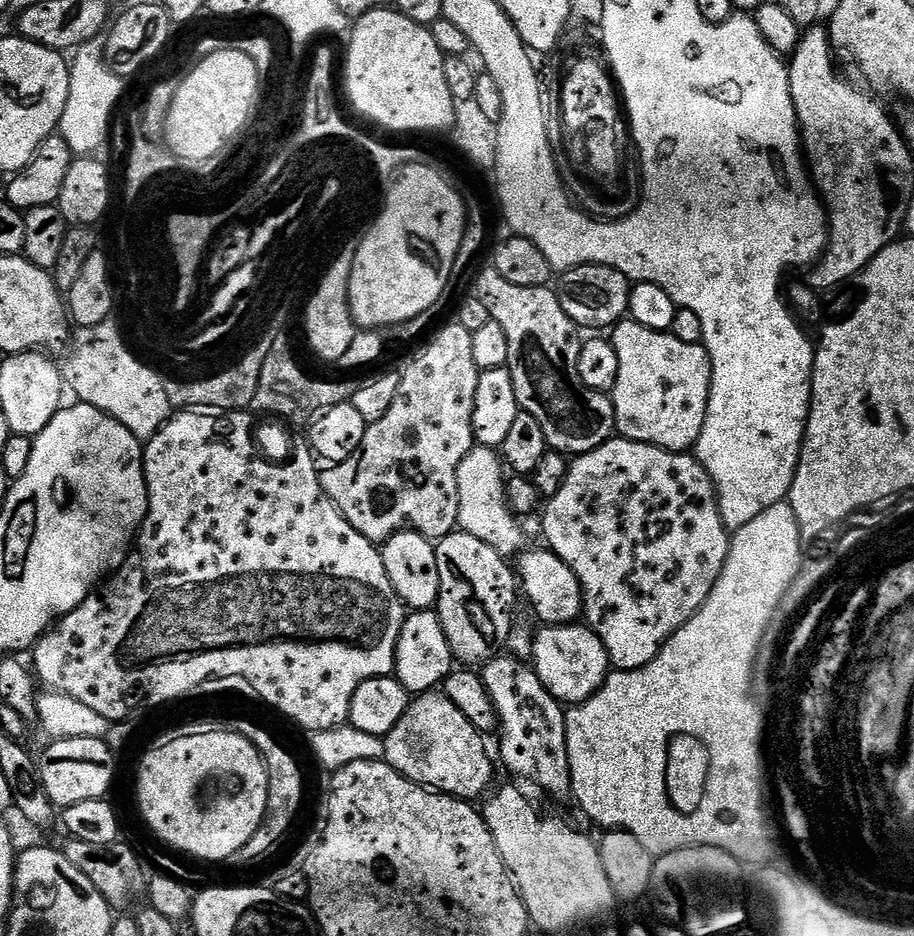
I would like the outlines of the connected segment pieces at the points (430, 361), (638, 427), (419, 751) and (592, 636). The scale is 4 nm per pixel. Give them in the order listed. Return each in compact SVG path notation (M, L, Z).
M458 322L452 324L445 323L440 331L415 353L416 356L409 362L400 372L400 381L398 382L398 394L394 397L394 403L390 406L390 410L386 410L383 418L378 418L378 422L368 425L366 434L362 438L362 446L358 446L358 450L354 450L354 454L350 454L350 458L346 458L341 464L334 464L325 467L320 472L320 485L323 486L325 494L334 502L334 506L338 506L338 510L346 518L346 522L350 522L350 526L354 526L354 530L358 530L358 534L362 534L367 540L373 544L383 545L385 540L389 540L395 532L421 532L427 540L439 542L442 538L449 536L451 532L457 531L460 522L460 503L458 502L458 466L462 462L462 458L466 458L466 454L474 446L472 439L472 419L474 418L474 394L478 390L478 378L480 377L480 368L474 366L474 342L472 341L472 332L466 330Z
M625 318L619 324L615 325L611 329L610 339L614 350L618 350L618 382L610 393L612 404L616 407L616 432L623 439L642 442L643 444L653 444L671 452L687 453L689 450L695 449L698 438L702 434L702 426L706 422L706 410L708 409L708 399L710 398L710 390L712 389L712 363L708 357L708 351L704 349L703 343L691 344L690 342L678 342L678 338L674 338L671 331L655 332L646 326L635 324L631 318Z
M443 691L421 692L409 703L394 730L390 730L390 734L383 737L384 760L407 780L472 802L475 801L475 796L483 797L489 791L488 783L492 780L492 760L488 757L484 740L485 737L472 725L470 718L466 718L466 714L462 714L462 710L458 710L458 706L454 706L454 702L450 702L450 698L446 698Z
M583 623L574 624L546 624L539 629L537 636L530 640L530 663L535 668L542 686L554 694L554 698L565 706L575 706L586 702L594 693L604 687L604 680L608 677L610 665L608 663L608 651L602 646L602 638Z

